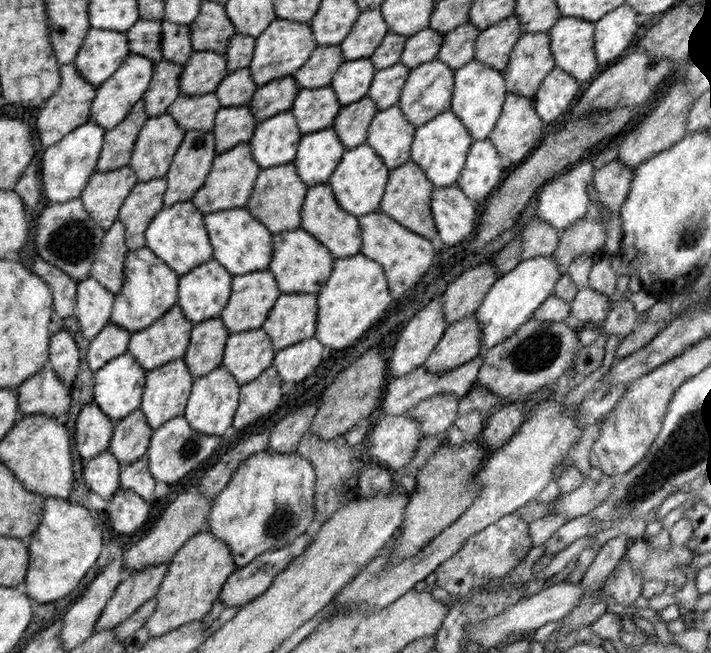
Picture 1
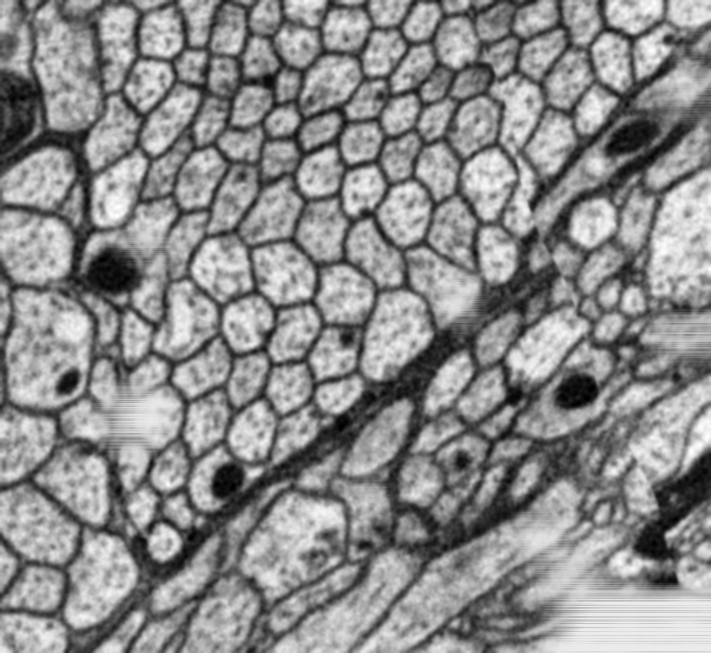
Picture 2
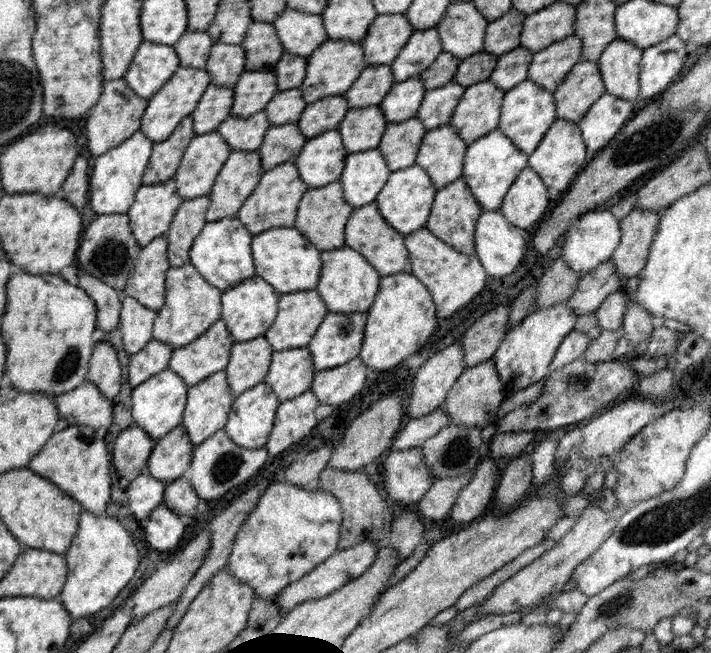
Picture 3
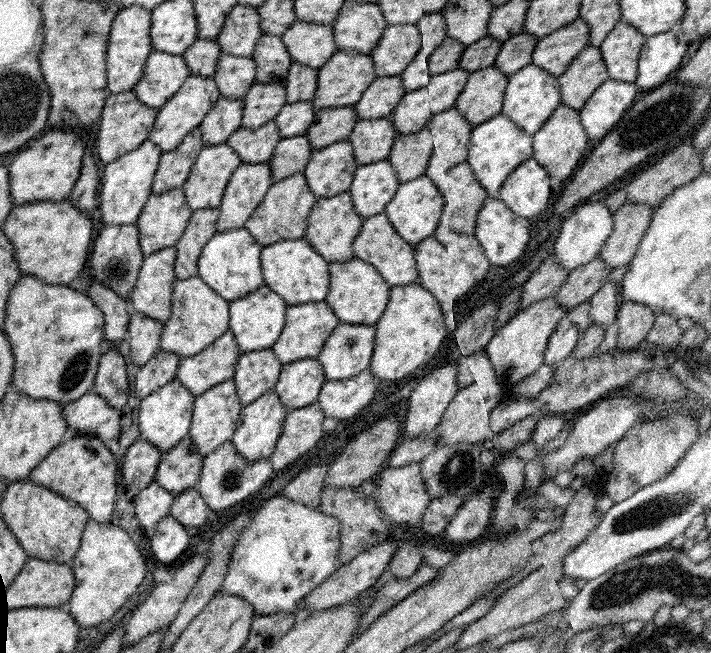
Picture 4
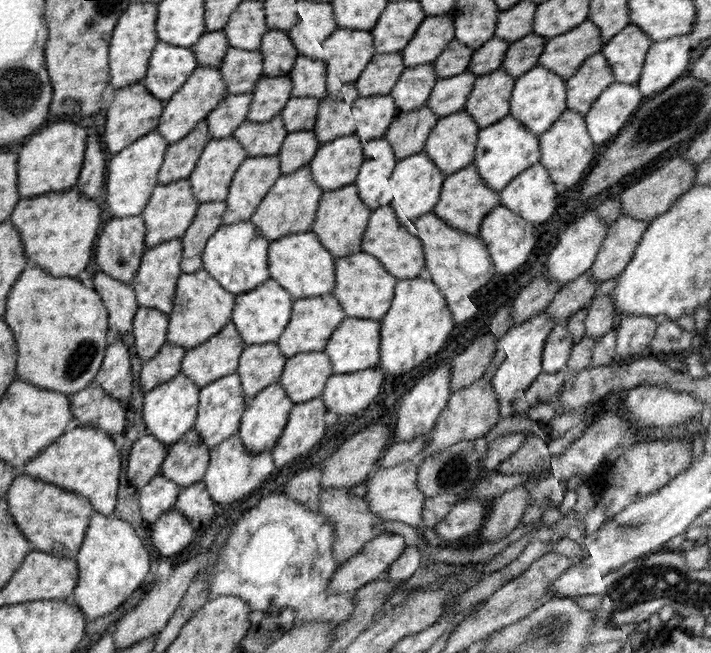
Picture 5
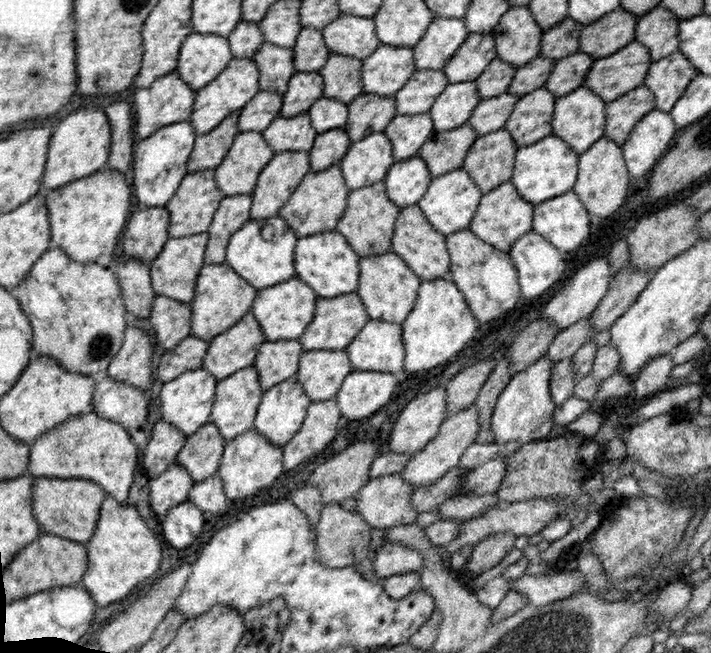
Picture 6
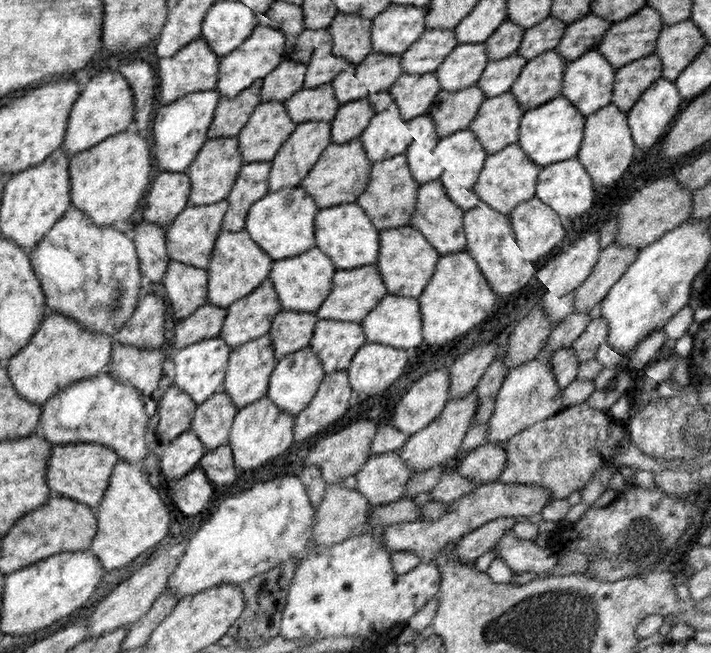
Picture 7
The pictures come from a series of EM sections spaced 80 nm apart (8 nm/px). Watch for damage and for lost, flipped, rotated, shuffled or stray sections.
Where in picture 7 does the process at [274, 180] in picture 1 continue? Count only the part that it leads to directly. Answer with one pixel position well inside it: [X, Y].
[390, 200]

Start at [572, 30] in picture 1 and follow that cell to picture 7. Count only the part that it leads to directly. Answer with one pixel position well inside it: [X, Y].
[678, 45]

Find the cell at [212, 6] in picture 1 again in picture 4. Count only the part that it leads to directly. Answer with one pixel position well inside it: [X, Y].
[273, 62]

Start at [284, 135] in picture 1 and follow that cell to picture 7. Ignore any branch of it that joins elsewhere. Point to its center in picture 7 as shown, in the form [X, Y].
[390, 134]

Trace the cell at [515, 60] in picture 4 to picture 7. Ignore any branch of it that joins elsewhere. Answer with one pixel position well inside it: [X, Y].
[580, 37]

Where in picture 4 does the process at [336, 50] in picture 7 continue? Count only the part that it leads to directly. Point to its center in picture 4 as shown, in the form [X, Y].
[301, 82]

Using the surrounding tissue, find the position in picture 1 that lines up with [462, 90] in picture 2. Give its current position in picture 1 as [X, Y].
[421, 53]

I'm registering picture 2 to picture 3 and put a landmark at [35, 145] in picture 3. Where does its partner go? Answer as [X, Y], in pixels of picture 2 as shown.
[39, 157]

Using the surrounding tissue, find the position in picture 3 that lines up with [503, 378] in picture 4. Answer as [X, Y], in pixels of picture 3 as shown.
[506, 391]

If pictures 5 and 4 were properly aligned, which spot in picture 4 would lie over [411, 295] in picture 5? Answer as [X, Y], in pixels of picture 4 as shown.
[410, 300]

